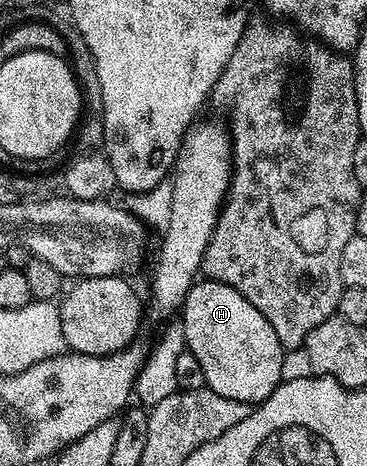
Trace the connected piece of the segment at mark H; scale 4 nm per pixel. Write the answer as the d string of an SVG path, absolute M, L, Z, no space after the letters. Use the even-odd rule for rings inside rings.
M199 279L187 293L181 306L182 313L181 324L187 340L186 352L197 355L197 363L201 363L201 371L205 371L206 388L225 399L248 403L258 403L273 395L273 391L281 383L281 359L285 350L279 344L277 331L269 327L269 319L265 319L265 315L261 315L261 311L257 311L257 307L253 307L253 303L245 299L245 295L233 291L233 287L220 281Z

